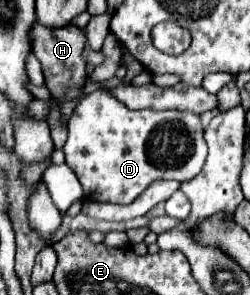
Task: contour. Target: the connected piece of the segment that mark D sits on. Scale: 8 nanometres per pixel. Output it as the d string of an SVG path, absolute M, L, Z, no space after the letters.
M99 88L75 106L71 118L69 118L69 138L63 148L65 162L75 170L75 174L81 180L81 186L85 190L85 200L97 200L97 202L111 202L111 204L129 204L133 202L153 180L177 180L185 182L197 176L205 164L207 156L207 144L203 140L203 126L197 116L189 112L177 112L177 110L129 110L125 104L121 104L115 96L109 94L109 90Z

